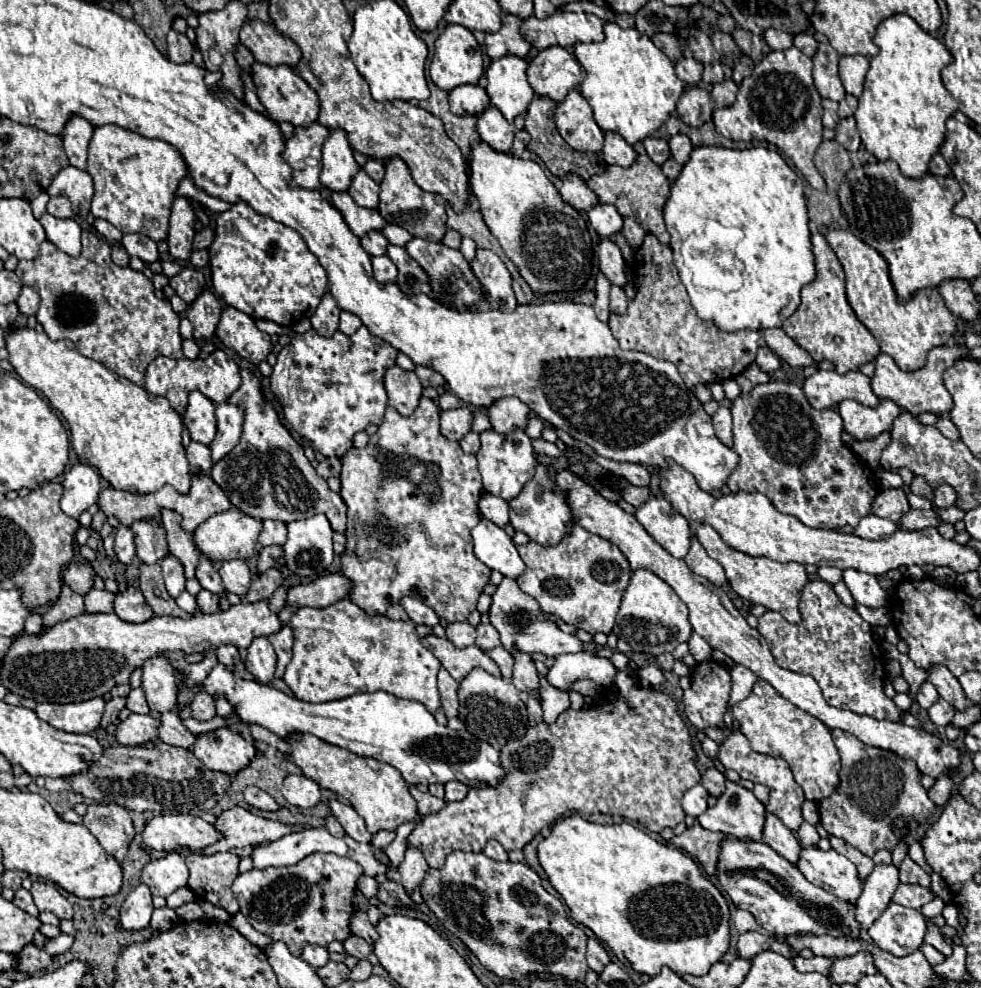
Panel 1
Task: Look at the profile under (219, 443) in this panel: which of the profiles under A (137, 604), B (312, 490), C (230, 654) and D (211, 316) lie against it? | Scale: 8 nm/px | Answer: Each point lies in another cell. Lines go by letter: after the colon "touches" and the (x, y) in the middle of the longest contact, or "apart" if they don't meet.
A: apart
B: touches (241, 430)
C: apart
D: apart

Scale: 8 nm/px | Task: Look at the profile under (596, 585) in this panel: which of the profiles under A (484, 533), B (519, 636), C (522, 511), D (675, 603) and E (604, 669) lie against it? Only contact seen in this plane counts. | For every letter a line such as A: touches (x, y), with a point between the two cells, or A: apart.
A: touches (522, 561)
B: touches (532, 597)
C: touches (552, 545)
D: touches (621, 599)
E: apart

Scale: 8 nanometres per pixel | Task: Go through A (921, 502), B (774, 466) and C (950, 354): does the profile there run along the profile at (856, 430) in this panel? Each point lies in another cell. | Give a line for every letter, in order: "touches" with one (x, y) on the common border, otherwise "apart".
A: apart
B: touches (841, 418)
C: touches (892, 401)

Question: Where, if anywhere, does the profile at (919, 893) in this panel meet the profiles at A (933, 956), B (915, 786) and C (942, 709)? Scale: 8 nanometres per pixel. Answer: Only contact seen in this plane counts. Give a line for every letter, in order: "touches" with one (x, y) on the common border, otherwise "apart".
A: apart
B: apart
C: apart

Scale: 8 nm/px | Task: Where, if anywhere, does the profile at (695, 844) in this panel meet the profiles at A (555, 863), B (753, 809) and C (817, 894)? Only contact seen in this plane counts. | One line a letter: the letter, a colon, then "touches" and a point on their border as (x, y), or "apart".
A: touches (692, 857)
B: touches (718, 831)
C: touches (720, 850)

